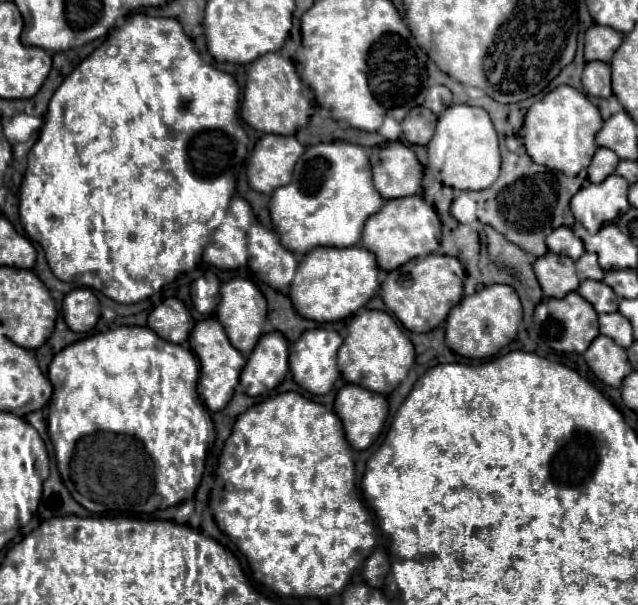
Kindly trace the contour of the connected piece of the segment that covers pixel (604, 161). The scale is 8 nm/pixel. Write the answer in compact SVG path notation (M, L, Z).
M600 147L600 149L596 151L590 167L588 167L588 179L590 179L592 183L602 183L610 173L614 173L618 161L620 161L620 159L618 159L618 155L616 155L614 151Z

